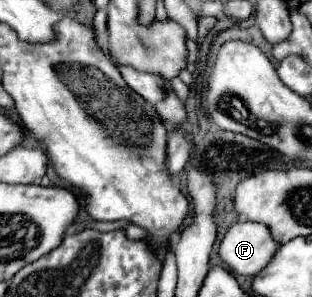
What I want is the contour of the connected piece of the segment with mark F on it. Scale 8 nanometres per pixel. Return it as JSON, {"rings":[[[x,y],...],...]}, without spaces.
{"rings":[[[239,221],[229,227],[219,255],[235,275],[257,275],[277,253],[279,243],[263,223]]]}

